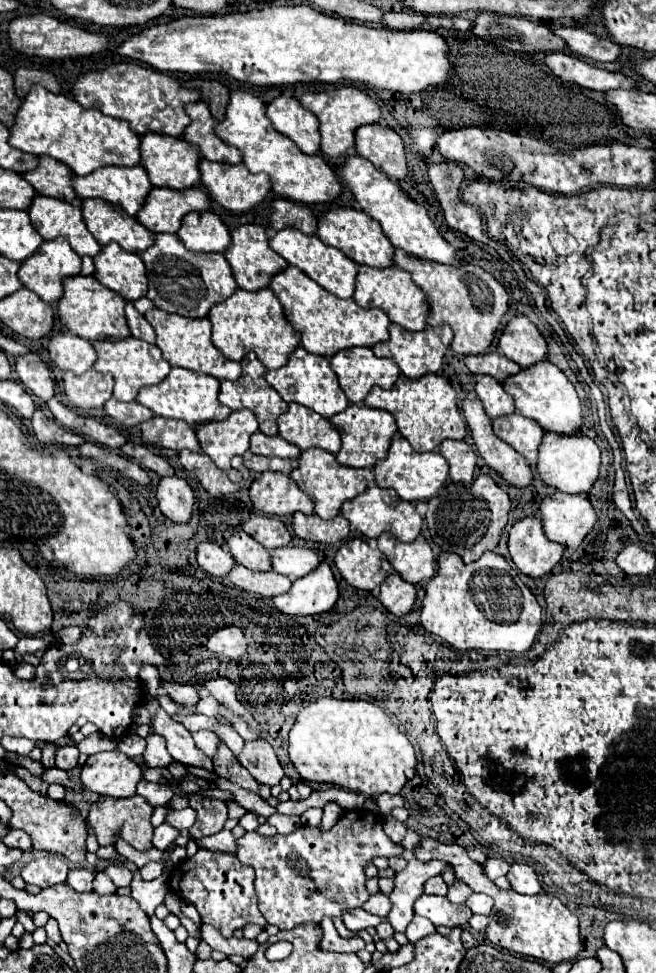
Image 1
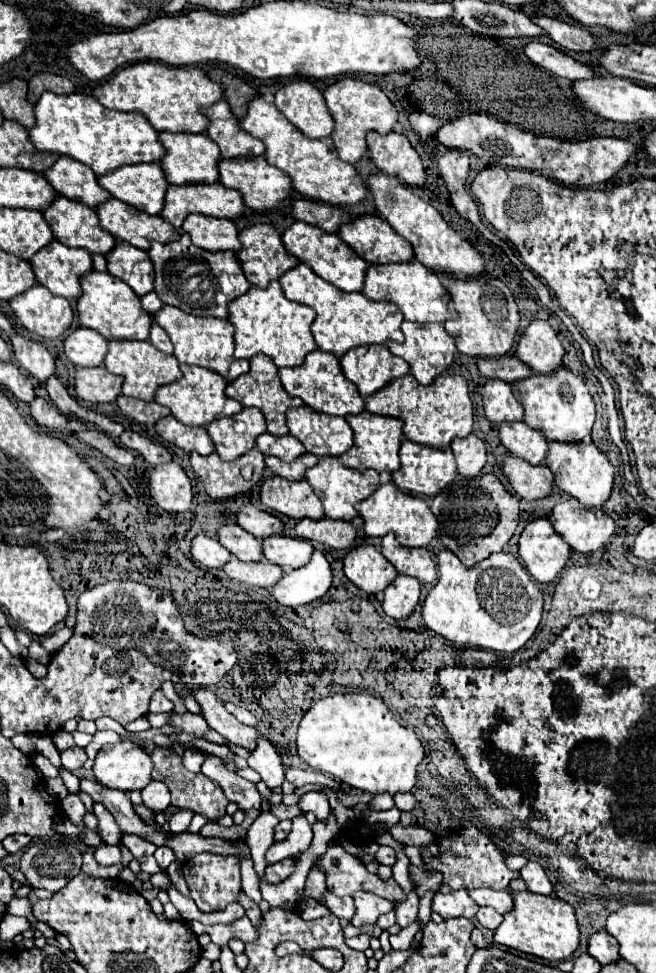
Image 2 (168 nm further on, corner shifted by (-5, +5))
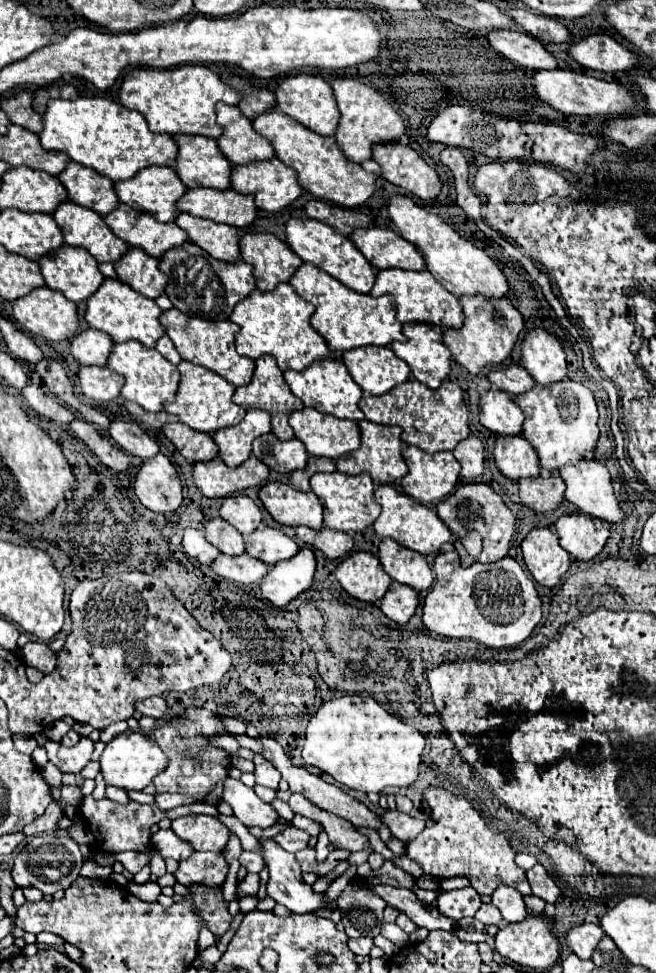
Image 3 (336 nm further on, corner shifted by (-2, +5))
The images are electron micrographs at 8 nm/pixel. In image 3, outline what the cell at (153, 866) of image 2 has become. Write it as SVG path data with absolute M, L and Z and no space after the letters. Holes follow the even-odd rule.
M123 851L123 853L117 853L115 857L131 875L139 873L145 865L147 865L147 855L145 853L137 853L137 851Z

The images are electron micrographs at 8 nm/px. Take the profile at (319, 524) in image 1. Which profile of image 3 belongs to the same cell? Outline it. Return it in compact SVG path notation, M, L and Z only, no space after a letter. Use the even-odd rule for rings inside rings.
M297 527L297 539L313 549L319 549L327 559L345 557L353 549L353 539L347 533L327 527L323 527L321 531L313 531L309 527Z

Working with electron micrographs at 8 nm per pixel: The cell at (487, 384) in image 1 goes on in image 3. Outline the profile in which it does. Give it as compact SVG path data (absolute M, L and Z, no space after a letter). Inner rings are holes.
M487 391L481 397L481 425L495 435L519 435L523 413L505 391Z

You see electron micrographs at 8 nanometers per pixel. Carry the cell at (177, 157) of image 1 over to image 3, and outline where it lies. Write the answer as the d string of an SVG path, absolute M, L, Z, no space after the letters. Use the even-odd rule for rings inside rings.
M175 135L179 153L175 159L175 171L181 181L191 187L229 189L229 177L233 165L221 153L215 139L203 135Z

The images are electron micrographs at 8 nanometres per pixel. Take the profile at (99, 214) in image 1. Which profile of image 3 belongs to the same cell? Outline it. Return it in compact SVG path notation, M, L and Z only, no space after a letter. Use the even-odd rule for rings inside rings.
M121 203L105 217L109 229L125 239L131 247L143 249L147 255L161 259L163 253L183 245L189 235L175 223L159 223L145 211L137 211Z

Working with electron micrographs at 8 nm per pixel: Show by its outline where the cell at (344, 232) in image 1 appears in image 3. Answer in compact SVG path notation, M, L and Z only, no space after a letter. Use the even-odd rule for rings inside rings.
M367 227L367 229L357 229L351 235L353 243L369 263L377 269L407 269L407 271L423 271L425 261L409 241L399 237L387 227Z

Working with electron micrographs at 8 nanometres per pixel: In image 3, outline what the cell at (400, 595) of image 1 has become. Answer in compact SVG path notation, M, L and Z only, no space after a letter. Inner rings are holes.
M393 581L381 599L381 611L395 623L407 623L419 605L419 597L415 589L409 589L407 585L401 585Z

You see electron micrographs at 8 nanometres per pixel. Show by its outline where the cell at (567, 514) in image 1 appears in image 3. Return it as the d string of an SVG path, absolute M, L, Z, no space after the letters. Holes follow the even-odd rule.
M583 513L559 517L559 521L555 523L555 531L559 535L561 547L575 561L595 559L609 537L609 525L605 521L601 523Z

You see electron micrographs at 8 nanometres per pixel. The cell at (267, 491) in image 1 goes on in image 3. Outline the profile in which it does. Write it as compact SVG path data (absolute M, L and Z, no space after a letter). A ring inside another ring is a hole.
M271 481L259 489L259 499L279 525L305 525L315 531L323 527L323 505L311 491L303 493L287 483Z

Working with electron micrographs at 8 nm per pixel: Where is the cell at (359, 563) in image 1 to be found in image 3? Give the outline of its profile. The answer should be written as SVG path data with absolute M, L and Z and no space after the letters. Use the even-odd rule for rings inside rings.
M359 551L343 559L335 571L339 585L363 603L377 603L389 589L391 577L381 569L375 555Z

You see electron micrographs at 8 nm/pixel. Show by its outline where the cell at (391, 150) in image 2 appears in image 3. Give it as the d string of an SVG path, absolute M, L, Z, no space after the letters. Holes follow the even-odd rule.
M381 143L373 145L373 159L381 165L381 177L417 195L421 201L435 201L441 191L441 179L433 167L409 145Z

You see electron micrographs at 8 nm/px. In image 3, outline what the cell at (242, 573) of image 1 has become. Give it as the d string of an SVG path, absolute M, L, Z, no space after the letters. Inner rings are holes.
M247 553L231 557L231 555L219 555L209 565L219 577L237 581L237 583L261 583L261 577L269 571L269 567L263 561L257 561L255 557L249 557Z

